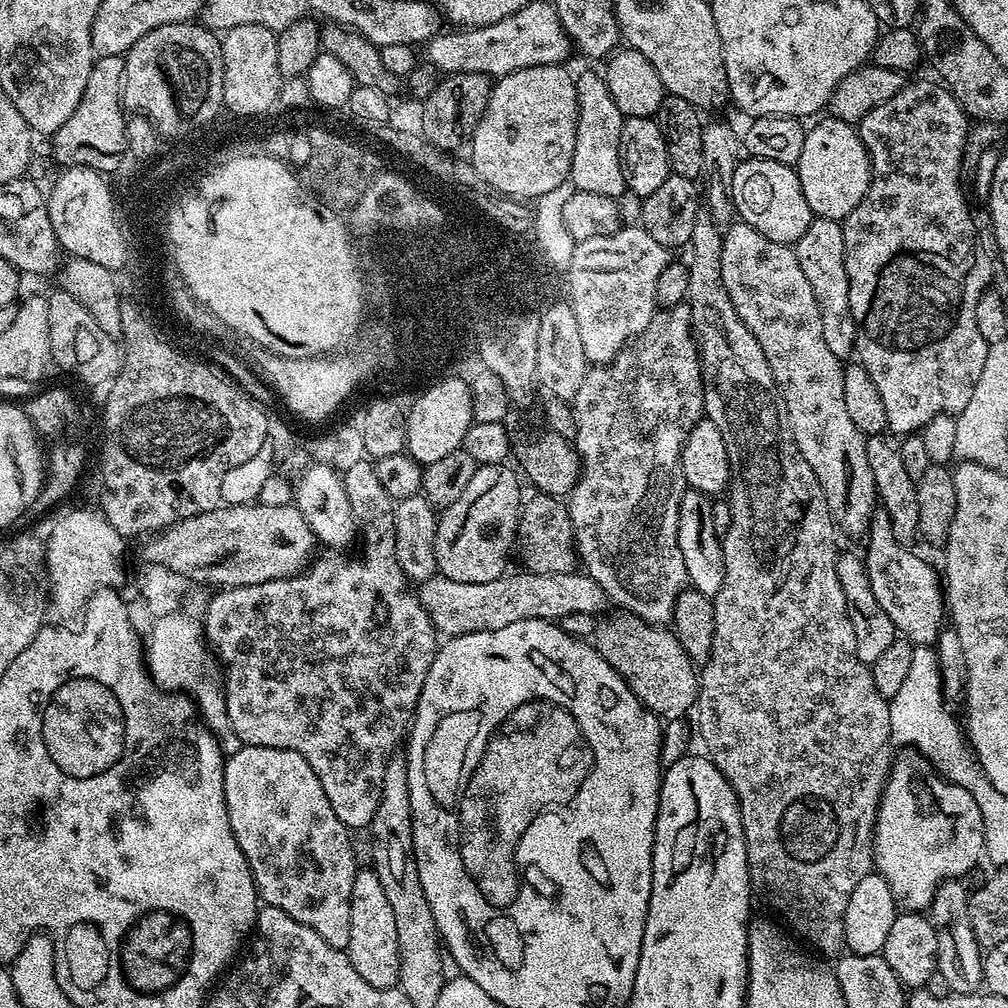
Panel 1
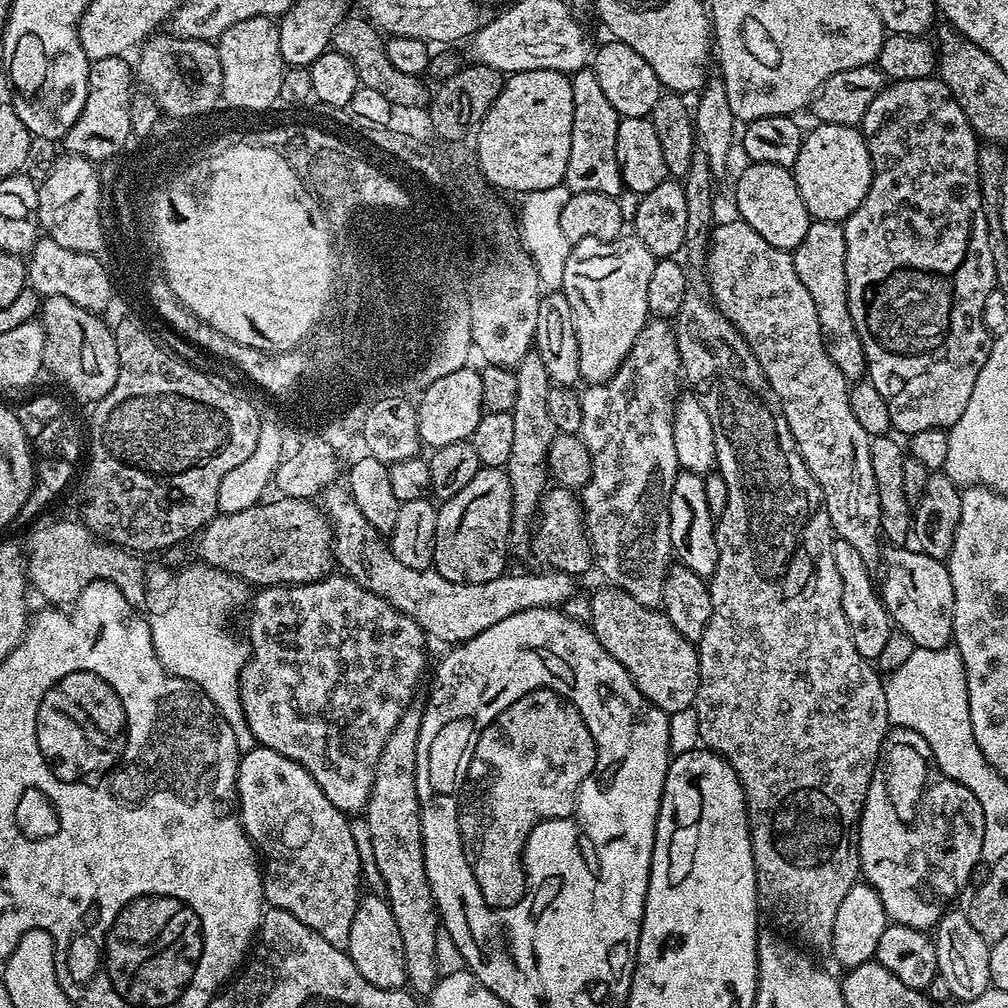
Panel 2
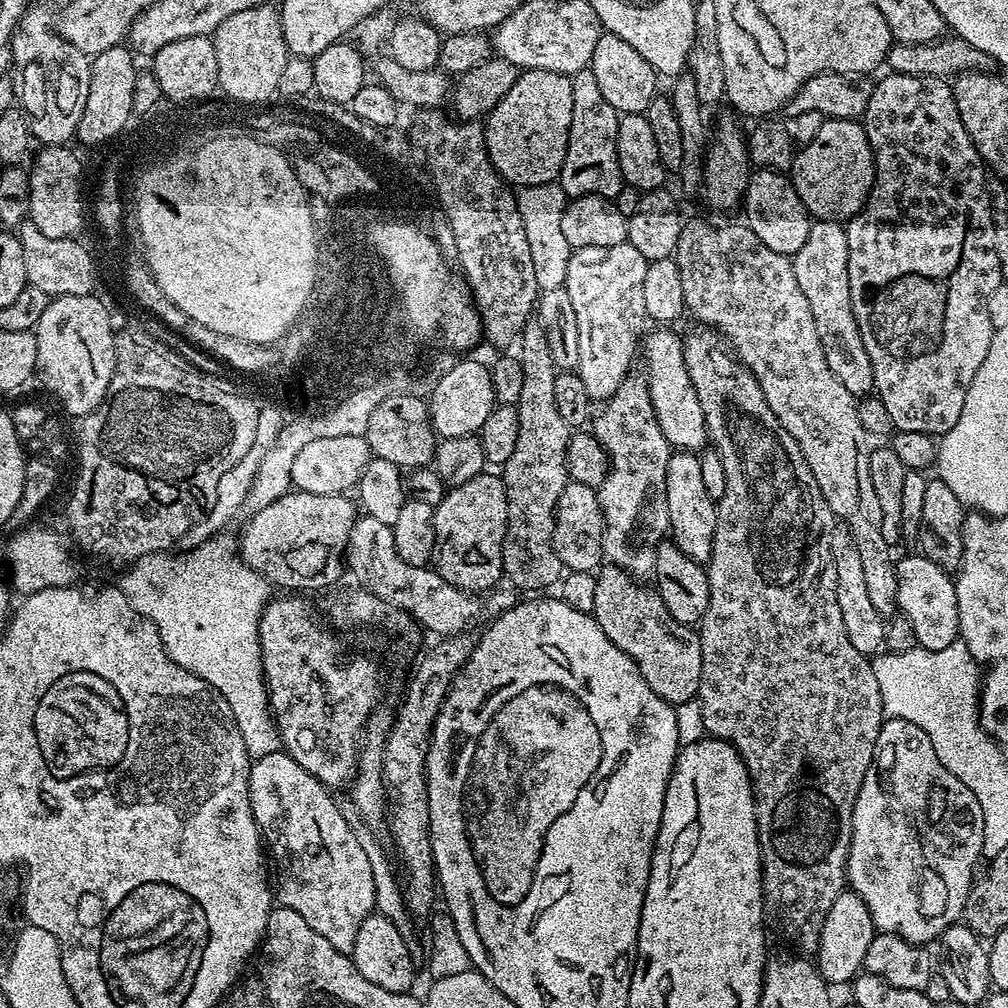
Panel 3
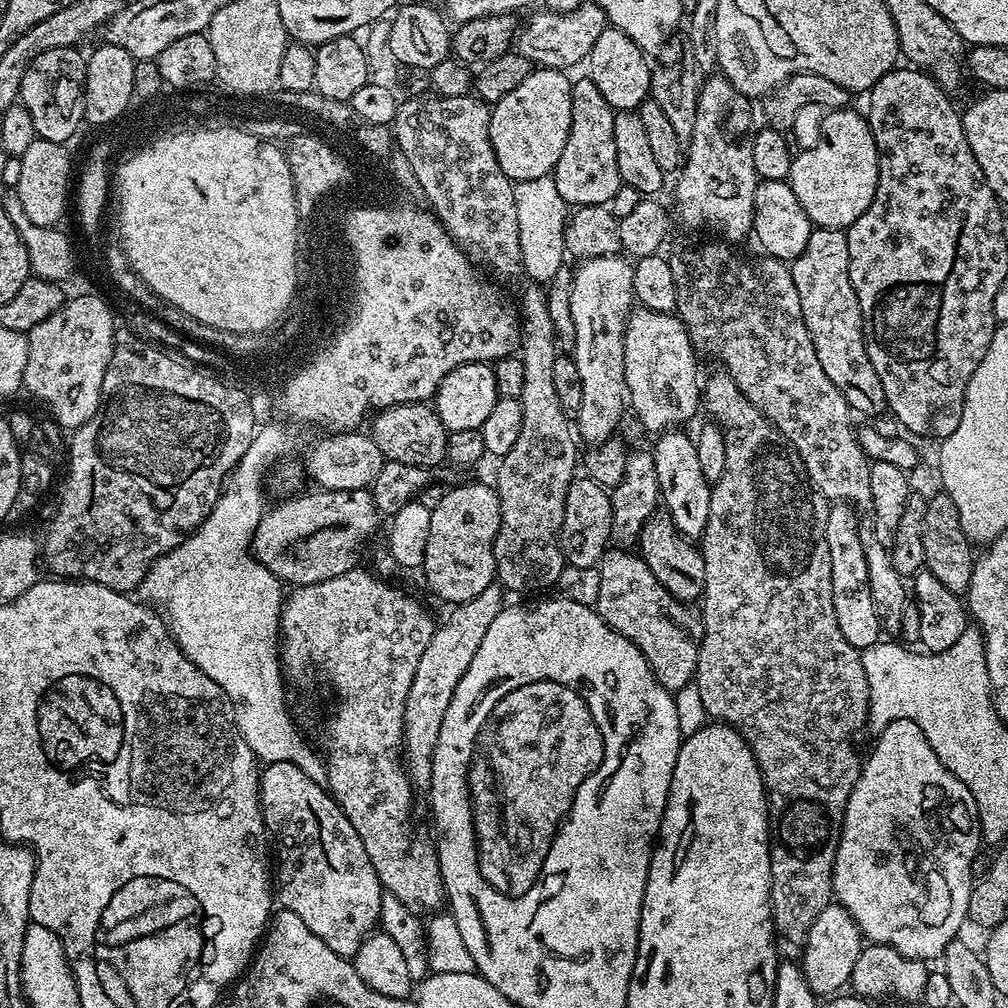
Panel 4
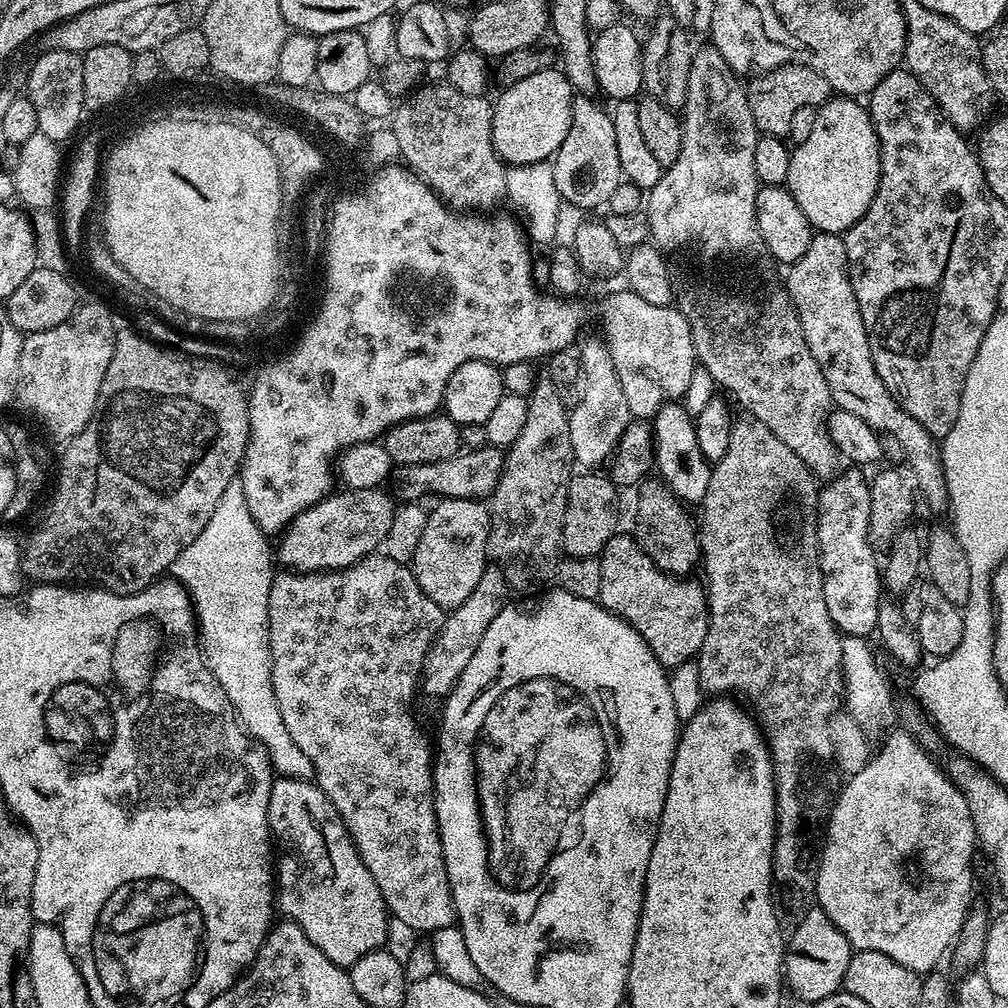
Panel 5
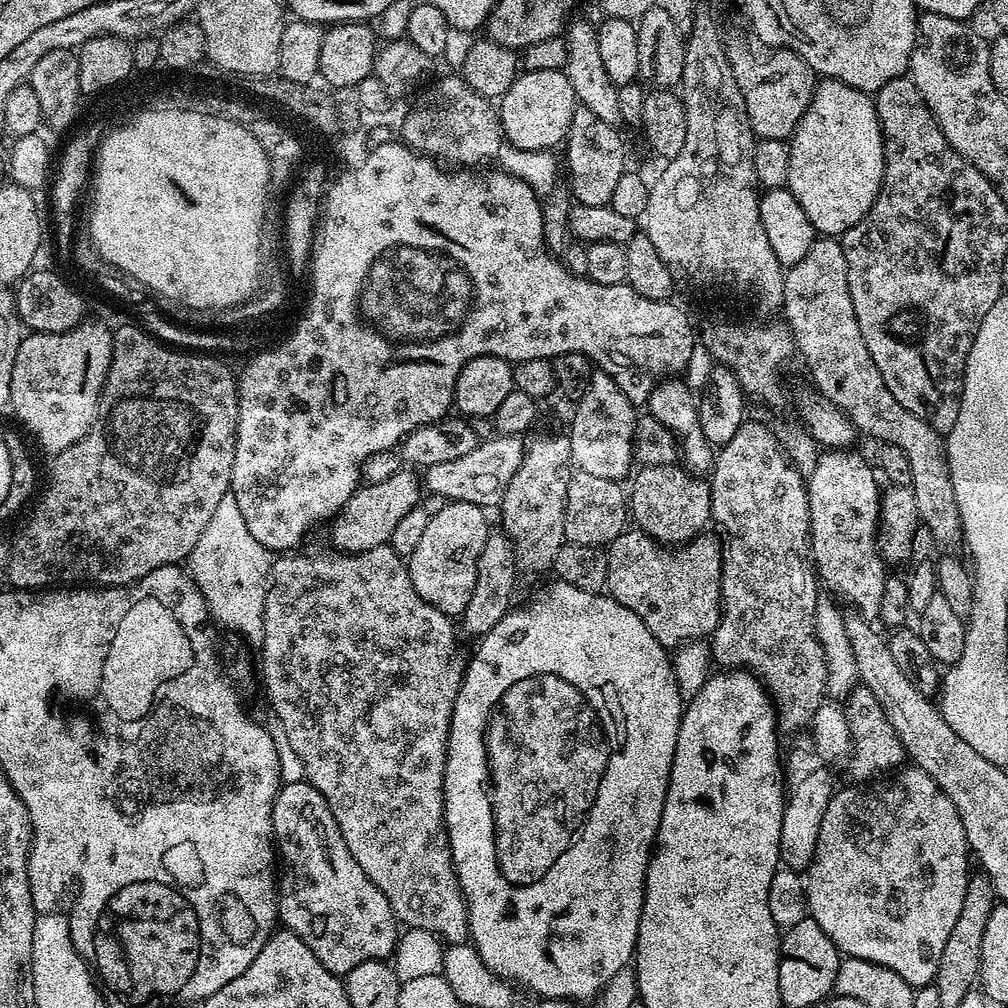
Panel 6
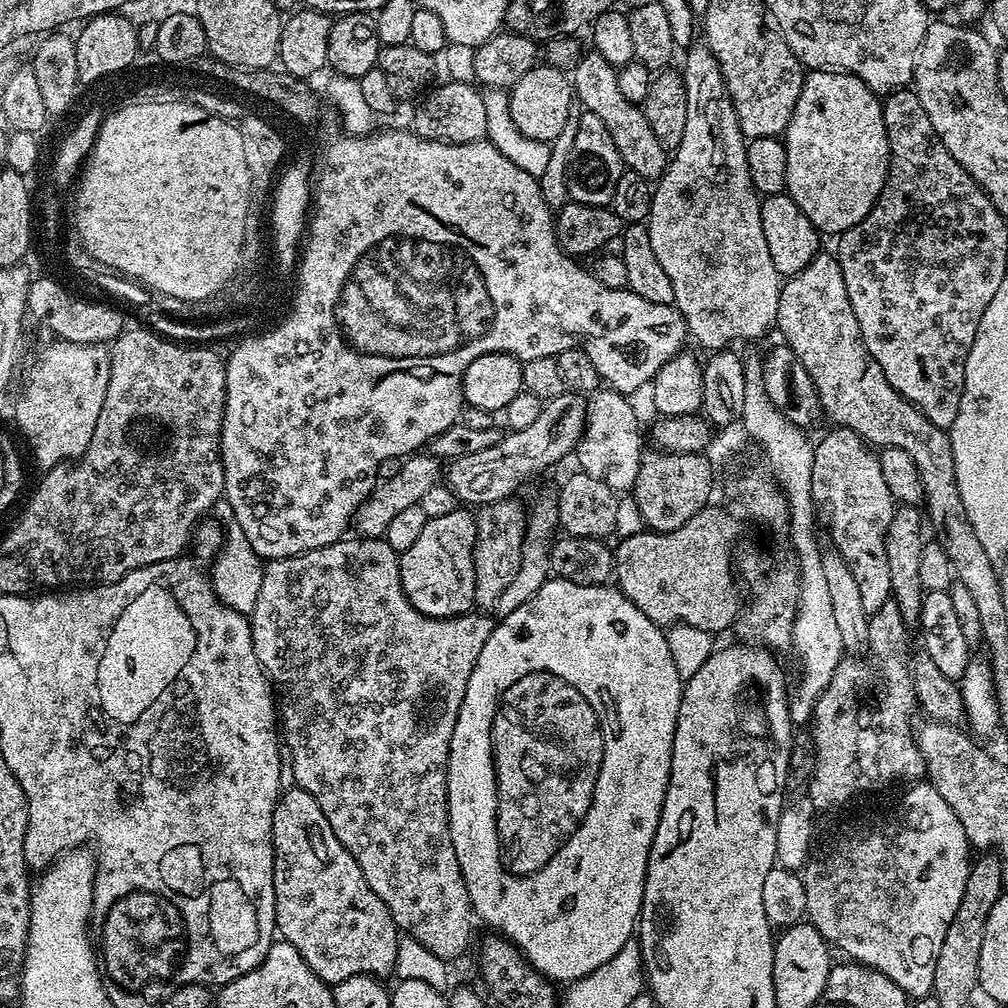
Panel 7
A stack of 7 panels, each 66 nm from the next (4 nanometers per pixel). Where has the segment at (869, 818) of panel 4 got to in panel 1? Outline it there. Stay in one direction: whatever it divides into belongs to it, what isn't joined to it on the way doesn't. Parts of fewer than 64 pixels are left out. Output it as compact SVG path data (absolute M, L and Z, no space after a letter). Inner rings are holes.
M904 746L899 749L900 753L893 755L890 760L888 769L888 780L884 784L884 793L880 796L880 805L876 811L876 825L872 831L872 863L875 871L879 872L882 878L886 878L886 882L890 886L890 890L894 894L897 905L901 909L923 913L925 910L931 909L932 899L938 890L938 886L943 880L960 880L964 875L975 866L984 856L984 827L982 826L982 810L978 810L978 802L974 802L974 798L962 786L951 784L949 780L941 778L936 769L932 767L931 762L917 752L915 747Z

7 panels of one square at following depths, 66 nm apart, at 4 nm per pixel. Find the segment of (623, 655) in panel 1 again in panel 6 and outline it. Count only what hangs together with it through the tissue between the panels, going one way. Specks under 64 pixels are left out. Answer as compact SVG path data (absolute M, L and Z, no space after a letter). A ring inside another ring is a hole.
M626 530L606 546L607 595L626 606L626 610L634 610L634 614L638 614L638 618L646 622L646 630L650 630L650 634L654 634L654 638L658 638L658 642L669 650L675 649L681 642L711 637L712 631L720 625L722 544L715 535L708 535L699 534L687 544L673 550L656 540L651 540L642 531Z

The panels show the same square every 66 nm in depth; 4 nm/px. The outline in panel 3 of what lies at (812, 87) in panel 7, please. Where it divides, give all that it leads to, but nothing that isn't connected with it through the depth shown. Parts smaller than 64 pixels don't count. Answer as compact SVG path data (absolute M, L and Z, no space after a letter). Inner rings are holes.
M827 118L819 123L812 141L801 152L799 149L795 153L790 179L809 217L847 222L864 207L872 189L872 147L864 133L863 123Z

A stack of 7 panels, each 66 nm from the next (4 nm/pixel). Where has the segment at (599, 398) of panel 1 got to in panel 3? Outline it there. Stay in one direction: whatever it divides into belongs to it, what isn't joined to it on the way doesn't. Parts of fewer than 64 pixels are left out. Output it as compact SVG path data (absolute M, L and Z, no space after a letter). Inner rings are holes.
M629 374L614 390L608 400L603 401L595 409L590 420L590 432L608 455L608 473L598 487L600 512L604 515L604 560L617 564L631 576L644 578L654 569L656 547L669 535L668 507L666 506L666 462L670 455L670 445L666 434L662 434L662 426L658 426L656 415L650 402L648 381L643 375Z

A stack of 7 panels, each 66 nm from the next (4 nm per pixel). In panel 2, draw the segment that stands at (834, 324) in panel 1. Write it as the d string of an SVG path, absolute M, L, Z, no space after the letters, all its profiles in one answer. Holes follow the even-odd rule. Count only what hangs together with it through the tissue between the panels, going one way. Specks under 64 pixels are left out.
M812 220L806 230L806 238L792 252L794 270L802 278L802 286L814 298L814 310L818 310L818 326L822 330L822 342L830 362L842 370L849 382L856 382L867 373L868 363L862 350L862 338L850 318L848 283L846 282L846 238L843 223L835 220Z

